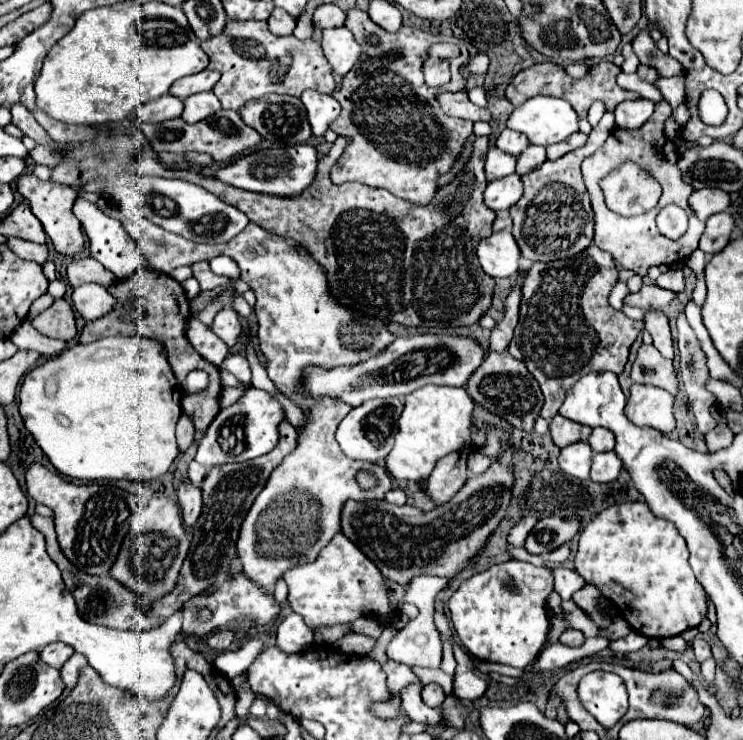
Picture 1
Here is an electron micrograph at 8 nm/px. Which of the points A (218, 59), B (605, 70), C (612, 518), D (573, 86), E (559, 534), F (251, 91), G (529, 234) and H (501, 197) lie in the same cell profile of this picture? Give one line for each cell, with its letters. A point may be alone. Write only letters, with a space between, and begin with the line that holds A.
A F
B D
C
E
G
H

